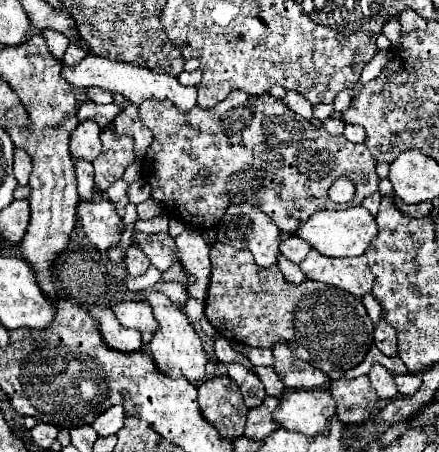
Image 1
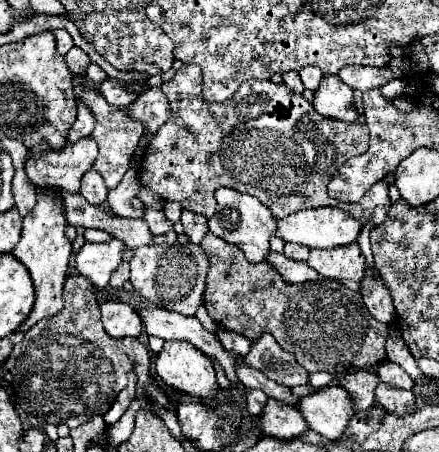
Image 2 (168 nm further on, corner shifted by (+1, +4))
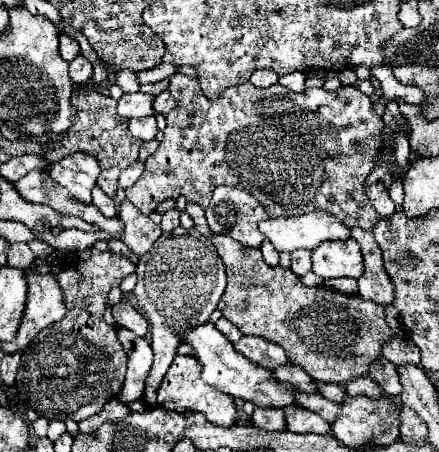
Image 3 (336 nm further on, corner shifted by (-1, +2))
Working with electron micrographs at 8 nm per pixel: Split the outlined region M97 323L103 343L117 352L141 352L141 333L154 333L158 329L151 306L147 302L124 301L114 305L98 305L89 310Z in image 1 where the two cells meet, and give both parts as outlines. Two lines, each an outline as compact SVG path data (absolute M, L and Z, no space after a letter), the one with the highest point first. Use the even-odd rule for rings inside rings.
M119 302L111 305L111 311L124 328L138 330L141 333L154 333L158 329L158 321L155 320L151 306L147 302Z
M98 305L89 310L90 316L97 323L99 336L103 343L117 352L141 352L143 347L141 332L124 328L111 311L111 307Z

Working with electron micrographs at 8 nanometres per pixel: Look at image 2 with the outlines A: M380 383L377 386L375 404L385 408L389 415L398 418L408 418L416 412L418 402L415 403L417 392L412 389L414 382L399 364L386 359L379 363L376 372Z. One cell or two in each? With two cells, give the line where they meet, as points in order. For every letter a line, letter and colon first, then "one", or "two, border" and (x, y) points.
A: two, border (380, 383), (383, 382), (390, 386), (411, 390)

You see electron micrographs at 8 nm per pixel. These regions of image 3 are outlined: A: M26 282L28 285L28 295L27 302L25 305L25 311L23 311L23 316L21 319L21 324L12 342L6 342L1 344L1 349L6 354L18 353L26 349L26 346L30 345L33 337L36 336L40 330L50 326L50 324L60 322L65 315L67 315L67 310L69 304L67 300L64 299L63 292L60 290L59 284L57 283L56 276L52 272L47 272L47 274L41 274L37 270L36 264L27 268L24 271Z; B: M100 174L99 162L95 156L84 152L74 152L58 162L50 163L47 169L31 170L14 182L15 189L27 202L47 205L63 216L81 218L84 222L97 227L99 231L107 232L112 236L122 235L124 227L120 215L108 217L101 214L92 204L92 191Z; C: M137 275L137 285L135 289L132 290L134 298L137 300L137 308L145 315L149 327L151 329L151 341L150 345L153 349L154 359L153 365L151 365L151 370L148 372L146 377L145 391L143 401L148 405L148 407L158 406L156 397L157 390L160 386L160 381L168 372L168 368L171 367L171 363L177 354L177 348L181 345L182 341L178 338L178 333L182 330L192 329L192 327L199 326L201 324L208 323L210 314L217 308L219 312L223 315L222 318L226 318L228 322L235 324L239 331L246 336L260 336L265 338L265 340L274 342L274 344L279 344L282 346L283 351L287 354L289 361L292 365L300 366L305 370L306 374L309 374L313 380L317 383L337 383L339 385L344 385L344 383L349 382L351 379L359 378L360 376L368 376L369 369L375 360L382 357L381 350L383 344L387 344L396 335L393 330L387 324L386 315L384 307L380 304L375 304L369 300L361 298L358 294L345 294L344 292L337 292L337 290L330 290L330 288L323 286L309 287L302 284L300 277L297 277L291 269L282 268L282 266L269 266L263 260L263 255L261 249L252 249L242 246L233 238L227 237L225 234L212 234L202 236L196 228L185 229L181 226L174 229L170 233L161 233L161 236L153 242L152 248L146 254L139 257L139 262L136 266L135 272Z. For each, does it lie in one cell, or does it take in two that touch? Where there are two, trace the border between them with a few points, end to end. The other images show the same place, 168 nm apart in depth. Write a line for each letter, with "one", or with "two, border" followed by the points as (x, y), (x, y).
A: one
B: two, border (47, 169), (46, 173), (75, 198), (85, 203), (91, 203)
C: two, border (208, 237), (207, 240), (214, 247), (225, 271), (225, 287), (216, 307)

